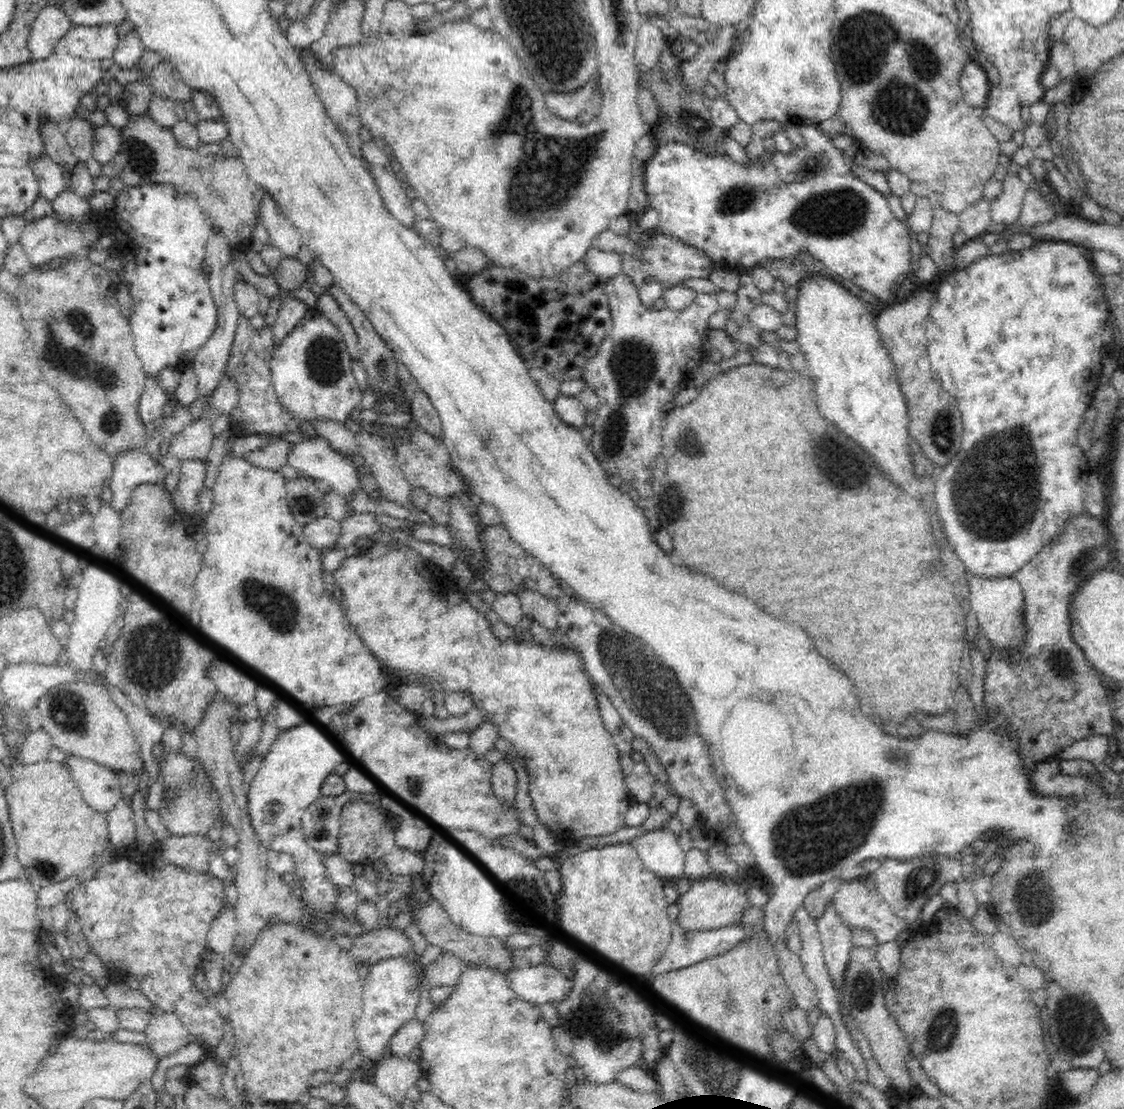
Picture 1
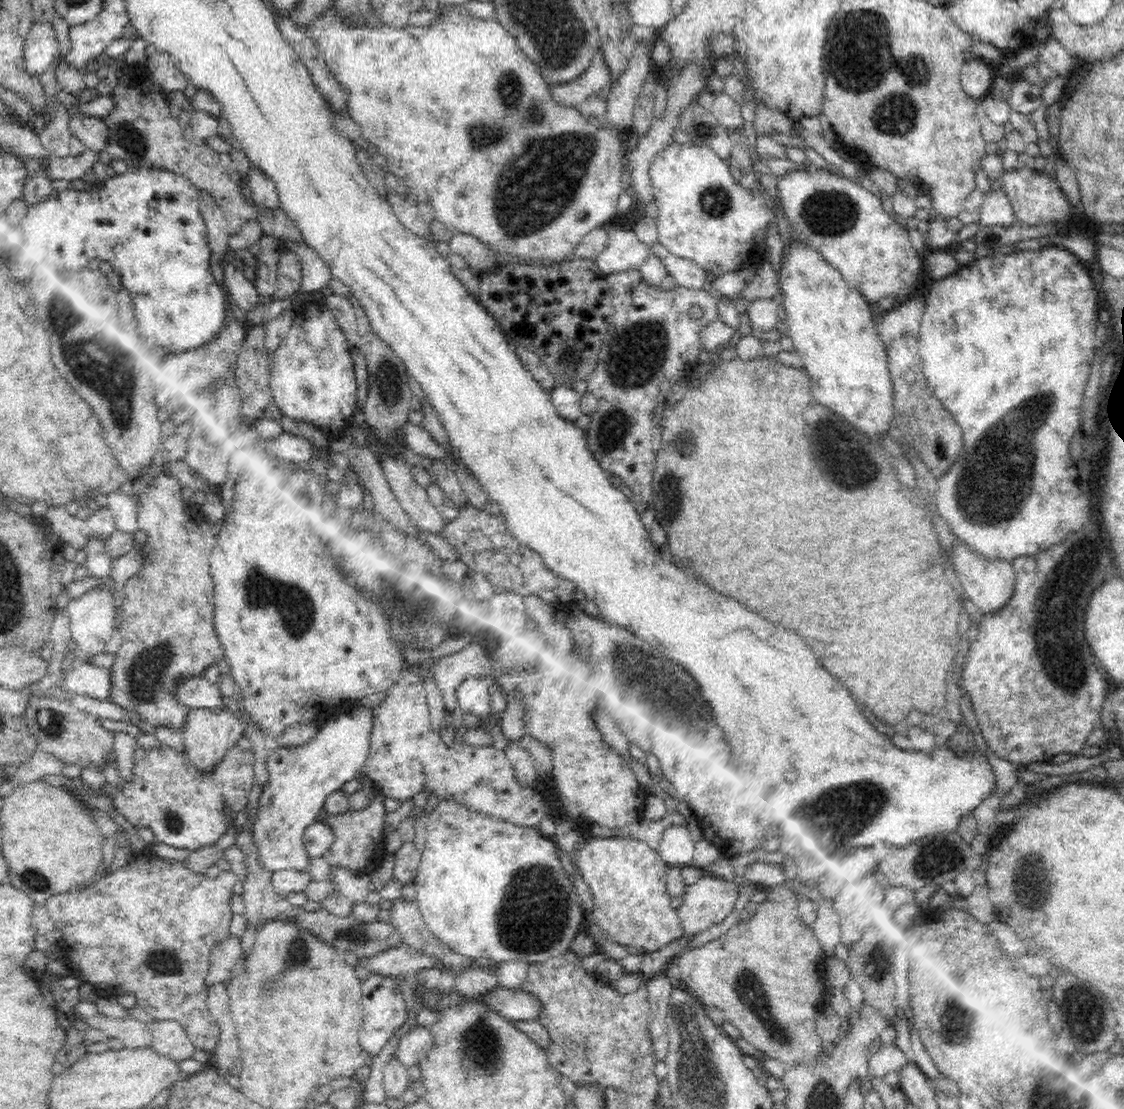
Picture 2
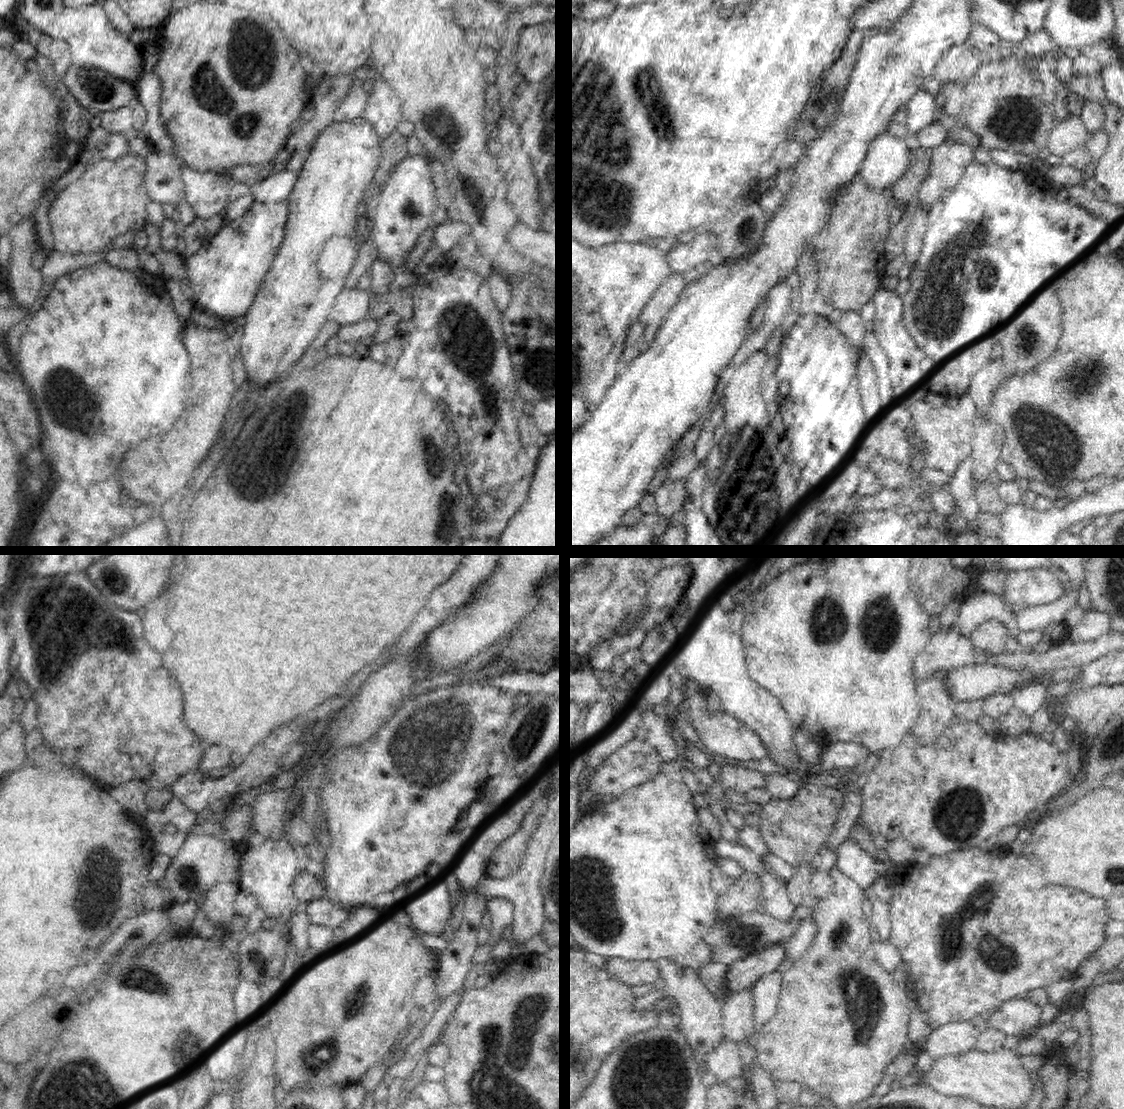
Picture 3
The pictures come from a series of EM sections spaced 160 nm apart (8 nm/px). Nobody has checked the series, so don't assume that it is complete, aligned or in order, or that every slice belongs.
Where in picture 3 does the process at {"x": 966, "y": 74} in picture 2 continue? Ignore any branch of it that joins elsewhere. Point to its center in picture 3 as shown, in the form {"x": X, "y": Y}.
{"x": 93, "y": 43}

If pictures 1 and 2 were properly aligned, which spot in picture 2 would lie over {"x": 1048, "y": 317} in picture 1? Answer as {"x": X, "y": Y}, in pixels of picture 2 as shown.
{"x": 1044, "y": 312}

